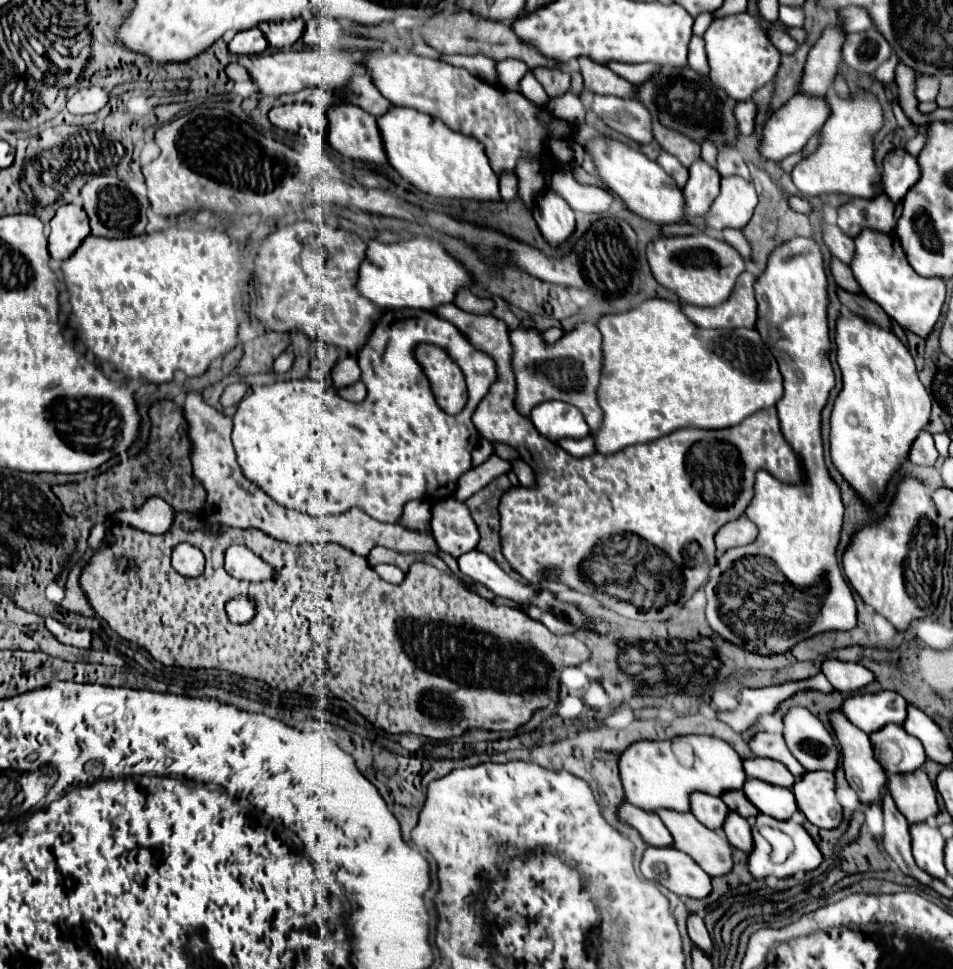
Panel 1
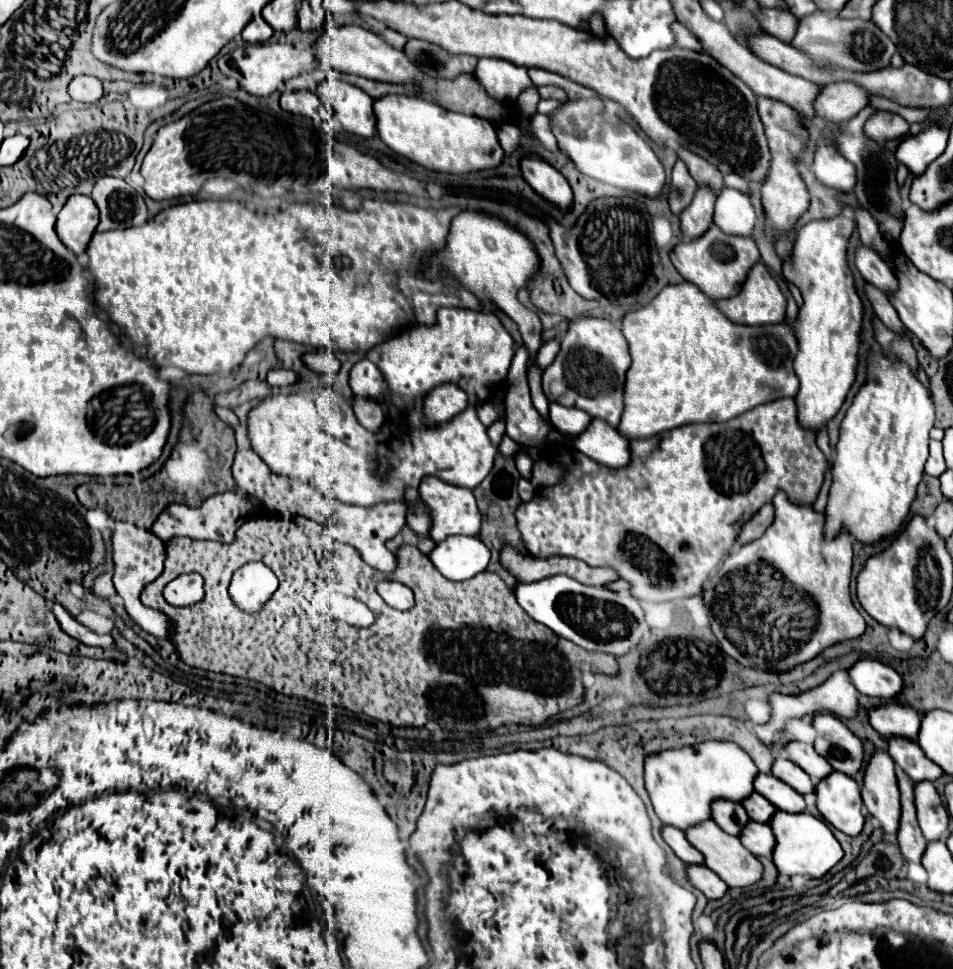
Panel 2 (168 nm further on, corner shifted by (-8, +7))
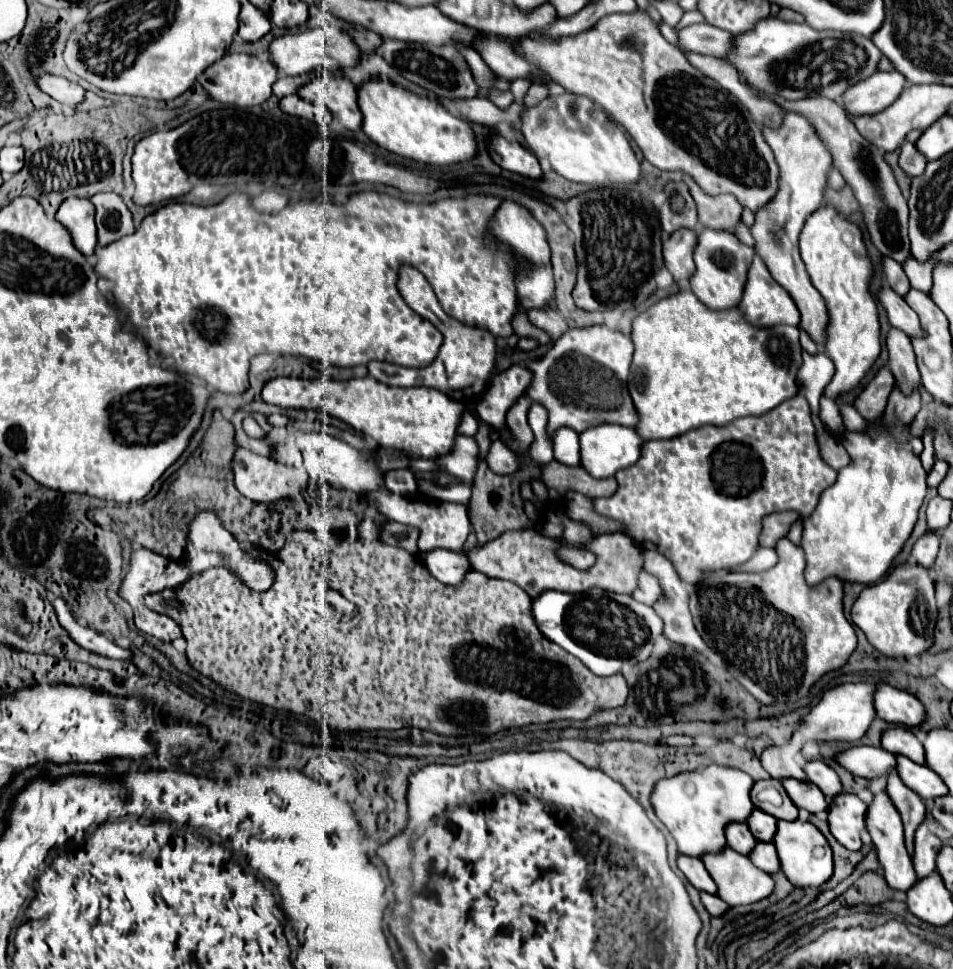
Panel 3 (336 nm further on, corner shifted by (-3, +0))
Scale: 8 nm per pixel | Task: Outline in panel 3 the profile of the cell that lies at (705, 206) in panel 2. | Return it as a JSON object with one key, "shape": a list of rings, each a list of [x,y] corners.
{"shape":[[[683,228],[669,238],[667,250],[663,250],[663,260],[667,270],[671,272],[673,280],[681,286],[687,284],[687,280],[695,272],[695,264],[693,264],[695,242],[697,242],[697,232]]]}

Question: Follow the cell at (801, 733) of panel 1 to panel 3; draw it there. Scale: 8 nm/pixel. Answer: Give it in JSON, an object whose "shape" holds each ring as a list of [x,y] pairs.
{"shape":[[[853,746],[839,754],[839,764],[861,778],[879,778],[883,774],[891,774],[897,768],[895,754],[873,748],[873,746]]]}

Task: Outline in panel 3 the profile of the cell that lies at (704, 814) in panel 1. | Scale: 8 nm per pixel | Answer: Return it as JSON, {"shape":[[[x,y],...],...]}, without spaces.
{"shape":[[[729,824],[725,828],[725,836],[727,836],[727,846],[731,846],[735,852],[739,852],[743,856],[749,856],[749,852],[757,844],[757,840],[753,838],[747,824]]]}

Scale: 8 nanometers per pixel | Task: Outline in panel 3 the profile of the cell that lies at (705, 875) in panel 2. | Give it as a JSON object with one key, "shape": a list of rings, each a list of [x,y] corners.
{"shape":[[[701,892],[701,900],[711,916],[723,916],[729,910],[729,906],[719,896],[711,896],[707,892]]]}

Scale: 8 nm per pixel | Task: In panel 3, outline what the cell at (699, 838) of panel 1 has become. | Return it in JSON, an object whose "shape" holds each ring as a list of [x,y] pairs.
{"shape":[[[725,848],[717,854],[705,854],[703,864],[707,866],[707,872],[711,874],[711,878],[715,880],[715,884],[719,888],[719,892],[717,892],[719,898],[723,898],[729,906],[745,906],[745,904],[759,902],[759,900],[771,896],[775,890],[773,878],[767,872],[759,870],[757,866],[753,866],[749,862],[747,856],[735,854],[735,850],[731,850],[731,848]]]}

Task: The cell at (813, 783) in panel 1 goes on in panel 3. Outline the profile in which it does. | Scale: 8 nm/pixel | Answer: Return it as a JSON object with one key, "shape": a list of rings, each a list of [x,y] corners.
{"shape":[[[843,792],[839,798],[833,798],[829,806],[829,828],[847,850],[859,850],[863,846],[861,832],[865,830],[865,814],[867,804],[859,796]]]}

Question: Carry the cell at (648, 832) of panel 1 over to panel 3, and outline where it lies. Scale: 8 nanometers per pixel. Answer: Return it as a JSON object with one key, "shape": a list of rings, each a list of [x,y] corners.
{"shape":[[[681,854],[679,860],[679,870],[685,874],[685,878],[699,890],[699,892],[707,892],[707,894],[717,894],[717,886],[715,882],[711,880],[709,872],[705,870],[703,862],[699,858],[691,858],[691,856],[685,856]]]}

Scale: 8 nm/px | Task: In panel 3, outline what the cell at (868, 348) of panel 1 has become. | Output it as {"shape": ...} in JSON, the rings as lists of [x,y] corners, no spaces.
{"shape":[[[881,420],[869,422],[867,434],[843,436],[851,464],[837,474],[837,482],[823,490],[815,512],[803,518],[801,548],[807,558],[805,580],[817,586],[827,578],[875,584],[891,568],[907,542],[923,504],[927,482],[921,460],[909,448],[909,428],[883,434]]]}

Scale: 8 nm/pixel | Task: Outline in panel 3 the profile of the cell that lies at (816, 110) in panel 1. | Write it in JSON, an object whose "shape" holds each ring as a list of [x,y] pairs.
{"shape":[[[875,72],[843,94],[843,106],[849,114],[877,114],[891,106],[901,96],[903,88],[905,76],[901,72]]]}

